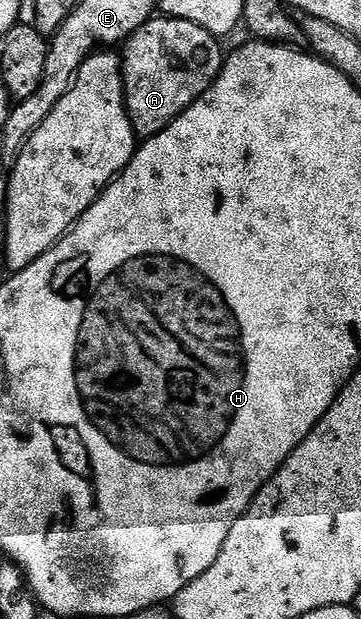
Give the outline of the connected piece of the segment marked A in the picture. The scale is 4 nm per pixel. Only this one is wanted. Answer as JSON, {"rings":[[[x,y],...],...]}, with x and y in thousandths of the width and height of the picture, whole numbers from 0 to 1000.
{"rings":[[[474,29],[416,31],[352,65],[338,78],[343,173],[380,221],[438,218],[596,136],[626,95],[623,86],[609,86],[609,71],[560,42]]]}

